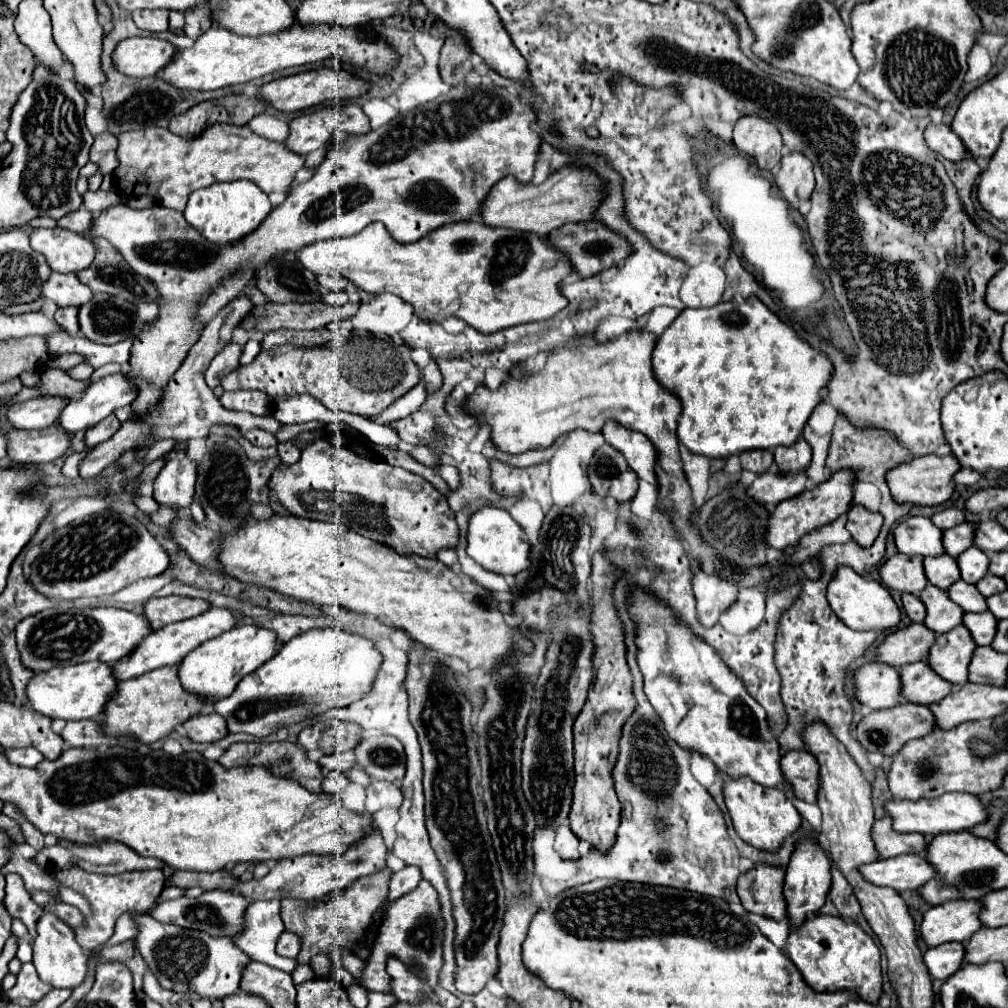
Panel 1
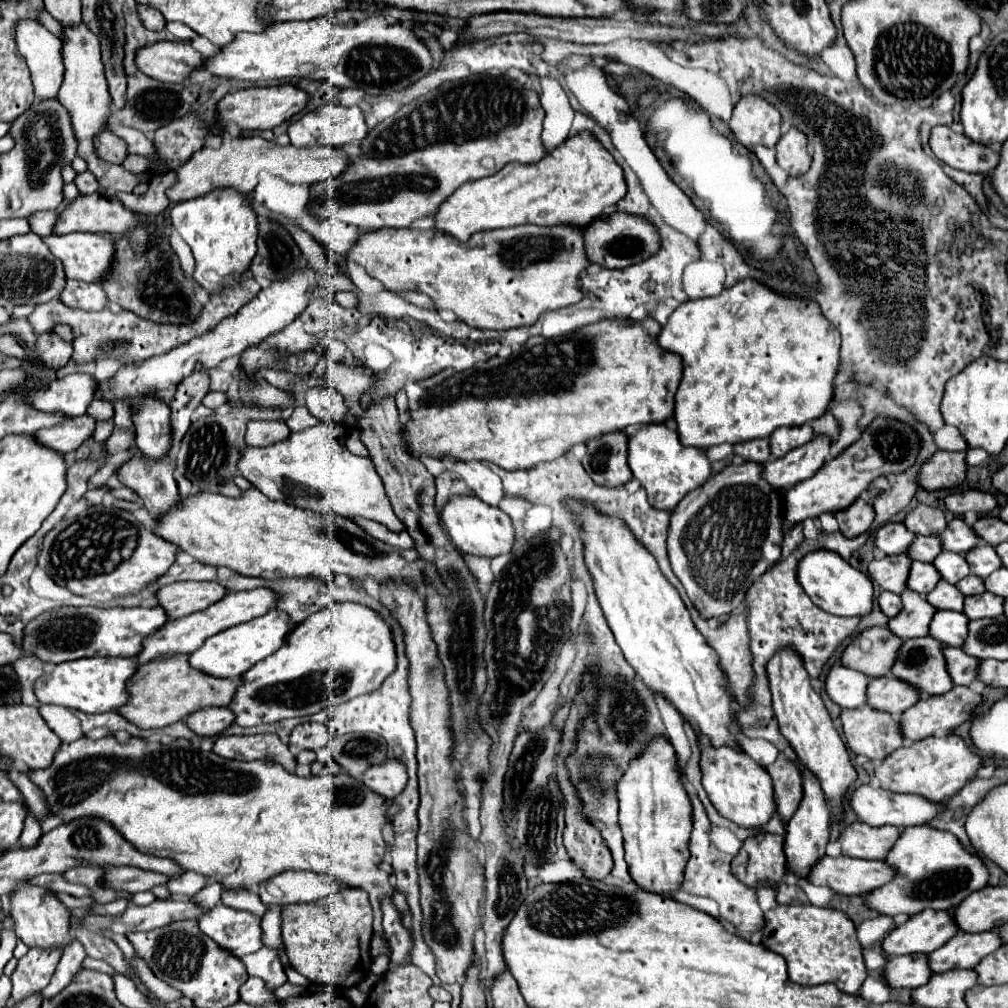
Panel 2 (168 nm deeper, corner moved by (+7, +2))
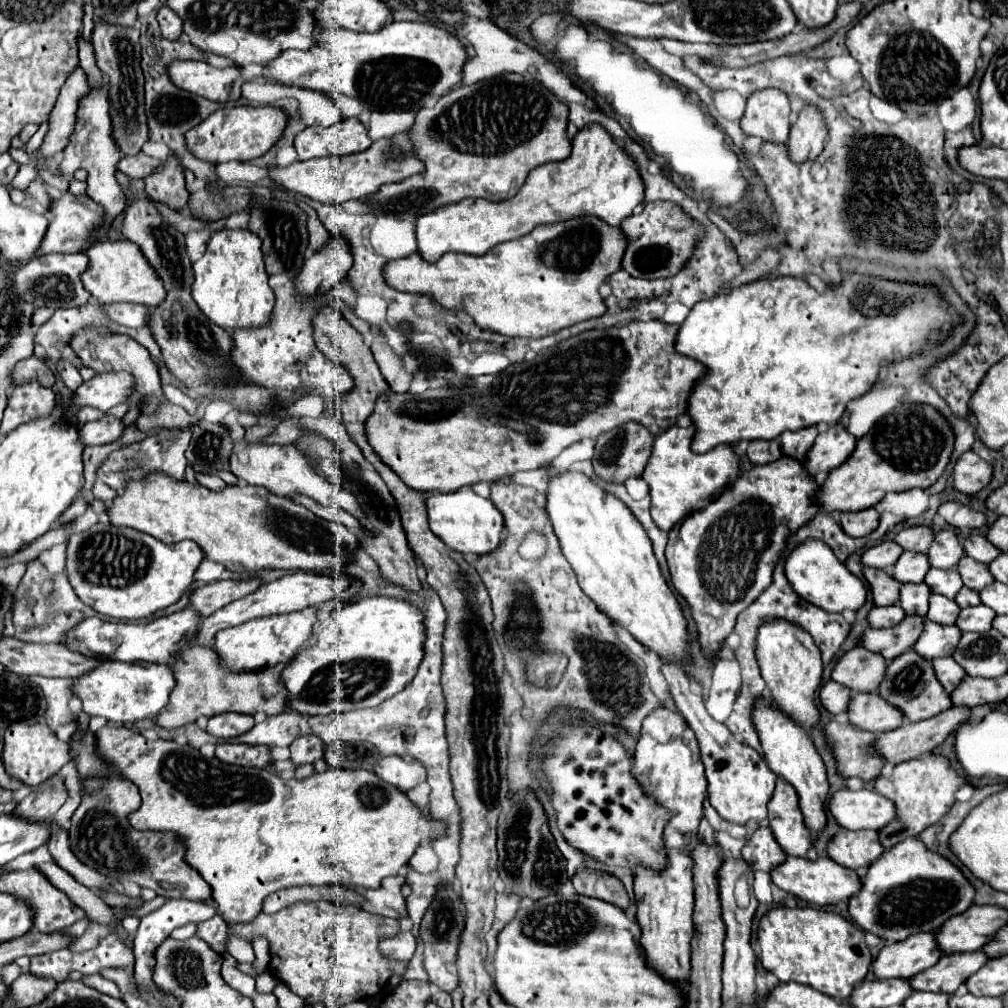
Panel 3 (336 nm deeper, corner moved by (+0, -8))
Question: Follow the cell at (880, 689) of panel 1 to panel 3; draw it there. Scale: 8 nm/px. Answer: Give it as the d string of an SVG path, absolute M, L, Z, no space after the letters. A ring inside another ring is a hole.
M830 680L820 690L820 702L824 704L826 710L830 710L836 716L844 714L848 710L848 702L850 702L850 690L846 686L840 686L838 682Z

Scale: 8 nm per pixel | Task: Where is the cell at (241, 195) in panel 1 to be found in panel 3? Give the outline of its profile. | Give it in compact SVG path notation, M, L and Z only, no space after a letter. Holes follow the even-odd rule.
M214 230L206 244L206 252L192 264L196 278L192 296L196 304L212 322L226 330L262 326L270 320L274 294L268 286L260 242L262 240L250 230Z

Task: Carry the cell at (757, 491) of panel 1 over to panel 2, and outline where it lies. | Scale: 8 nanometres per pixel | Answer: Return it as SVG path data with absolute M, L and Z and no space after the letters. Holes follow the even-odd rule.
M813 436L813 440L809 440L801 448L795 448L783 458L763 464L763 474L767 476L769 484L773 484L773 488L785 492L787 488L811 478L829 458L829 448L829 436Z

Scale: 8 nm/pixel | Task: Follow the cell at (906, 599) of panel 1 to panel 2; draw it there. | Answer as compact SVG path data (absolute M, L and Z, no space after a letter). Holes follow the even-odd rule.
M881 592L877 598L877 604L879 604L879 610L889 618L893 618L893 616L897 616L897 612L901 612L901 596L899 594Z

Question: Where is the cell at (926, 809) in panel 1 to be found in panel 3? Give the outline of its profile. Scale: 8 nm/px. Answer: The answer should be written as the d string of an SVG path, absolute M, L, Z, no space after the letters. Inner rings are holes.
M840 790L830 798L830 812L846 830L882 830L896 820L892 800L872 790Z

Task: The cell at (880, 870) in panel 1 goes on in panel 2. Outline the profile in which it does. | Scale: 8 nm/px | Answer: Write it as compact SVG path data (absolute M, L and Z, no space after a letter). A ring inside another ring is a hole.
M821 856L819 862L811 866L807 882L815 886L827 886L835 894L867 894L873 888L889 882L893 878L893 868L885 862L871 862L849 856Z

